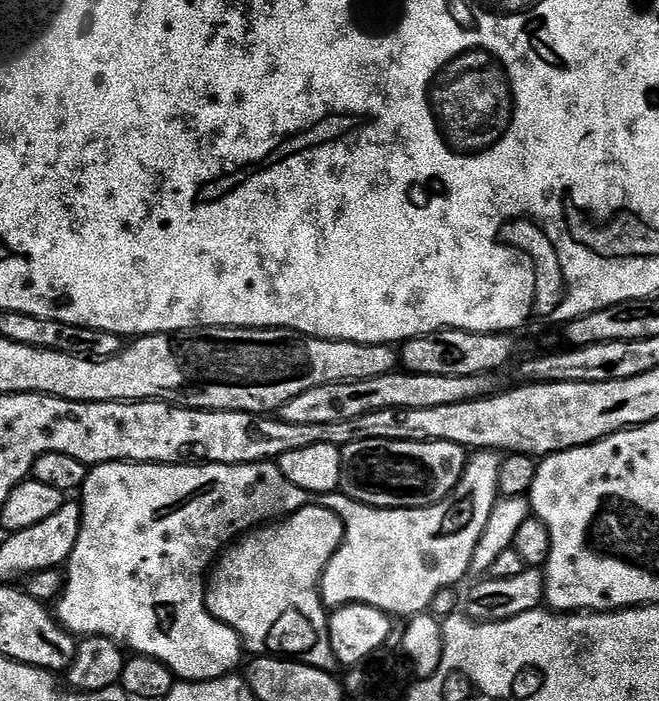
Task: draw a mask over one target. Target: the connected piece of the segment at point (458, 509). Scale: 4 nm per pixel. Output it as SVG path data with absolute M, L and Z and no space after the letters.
M480 450L469 459L464 467L462 478L458 486L442 502L431 504L425 508L372 508L357 500L341 494L339 491L322 492L315 497L313 493L302 490L302 486L294 486L290 478L282 474L279 463L261 462L258 464L205 464L203 462L185 462L183 464L137 464L135 462L121 462L119 464L97 464L89 471L86 482L79 497L80 505L80 533L78 542L74 546L72 556L66 565L64 578L64 590L60 593L54 604L54 615L60 621L60 625L73 637L85 636L109 636L121 646L127 646L138 656L149 656L158 662L162 662L171 670L173 676L184 682L197 680L217 680L223 676L237 671L236 663L242 657L242 645L240 636L230 626L216 620L208 612L204 601L206 587L206 573L213 567L218 553L227 548L245 532L251 532L257 526L263 526L269 522L275 522L285 516L292 516L299 508L309 508L313 502L338 514L338 518L344 524L344 541L334 554L332 563L326 566L324 576L320 580L320 598L329 609L337 610L344 604L362 603L366 606L376 607L387 613L392 618L404 616L411 618L429 611L428 608L436 600L436 595L443 588L456 584L465 575L469 575L474 550L478 546L478 538L482 538L482 530L486 530L486 522L490 522L490 510L494 510L498 499L498 470L500 469L501 457L491 450Z

